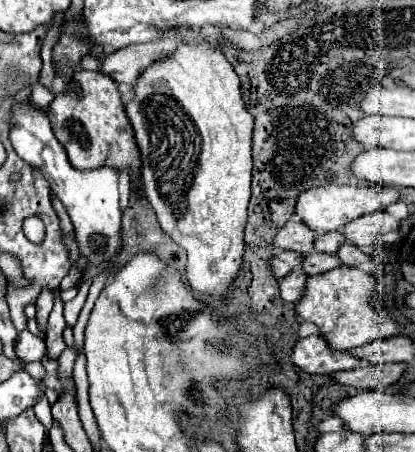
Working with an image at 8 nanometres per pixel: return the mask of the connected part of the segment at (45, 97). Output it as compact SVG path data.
M37 80L34 82L34 90L32 90L30 100L36 102L36 106L38 108L44 108L44 112L46 112L48 110L48 104L54 100L54 94L40 80Z

